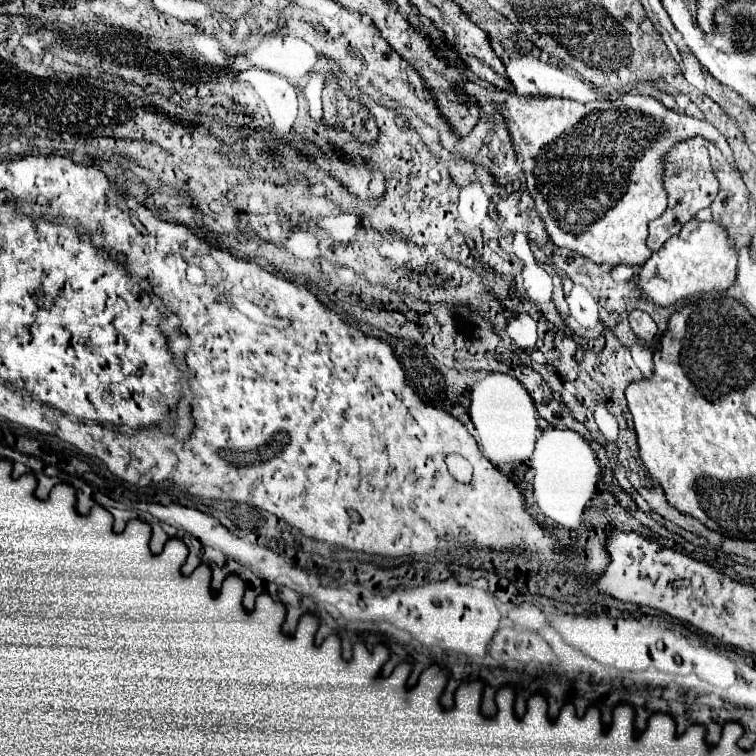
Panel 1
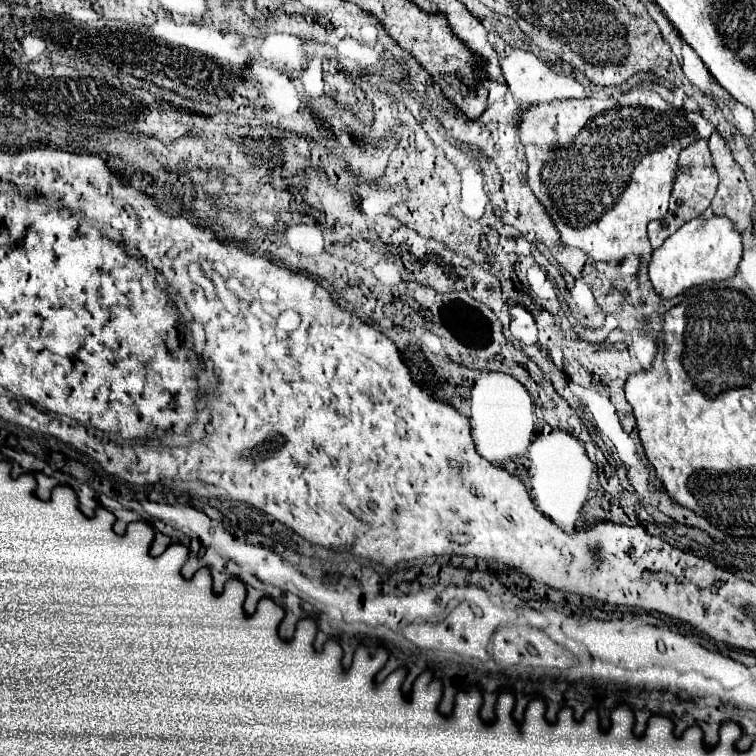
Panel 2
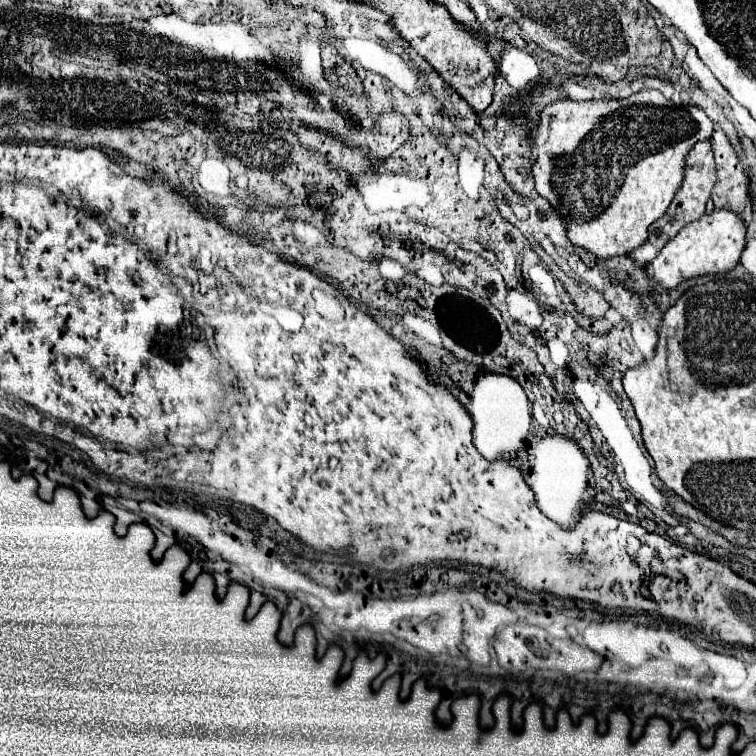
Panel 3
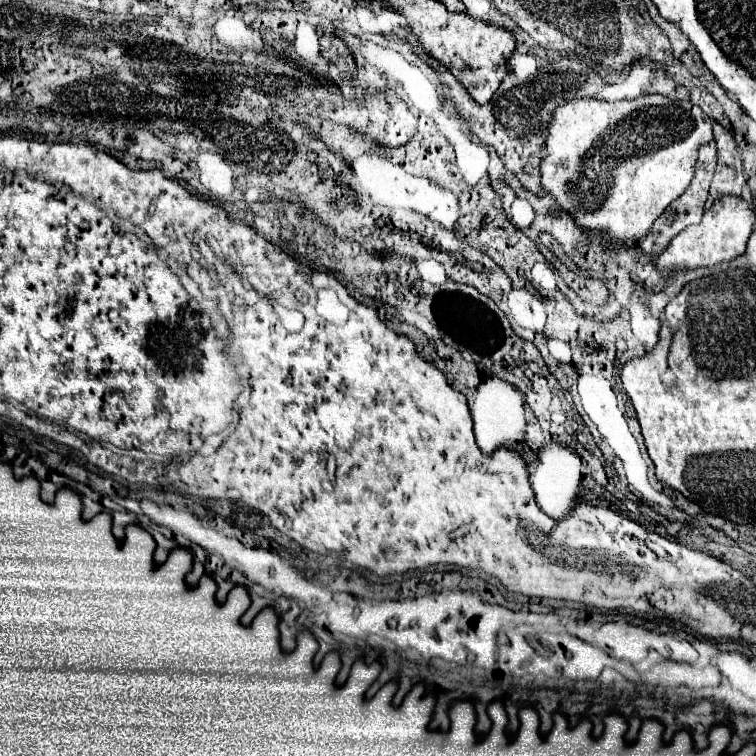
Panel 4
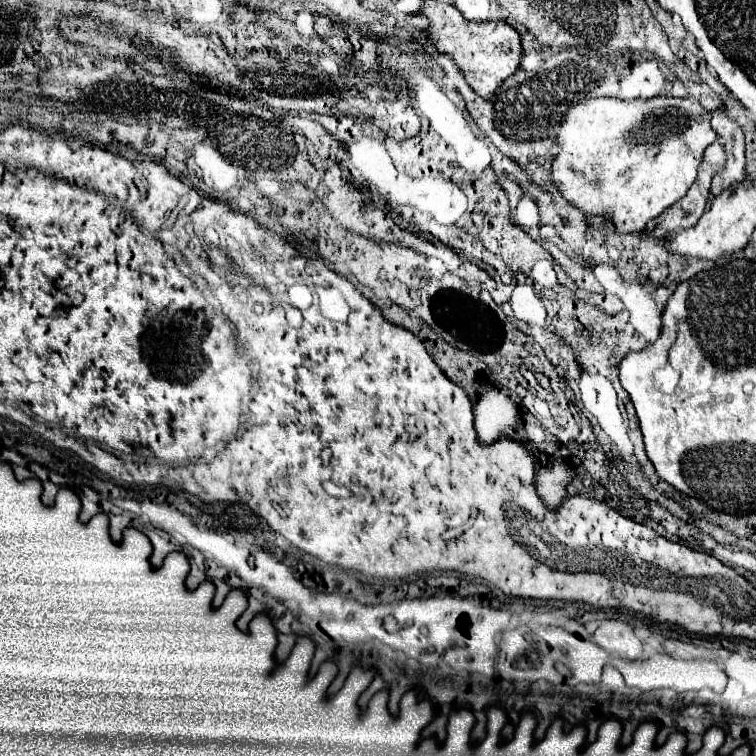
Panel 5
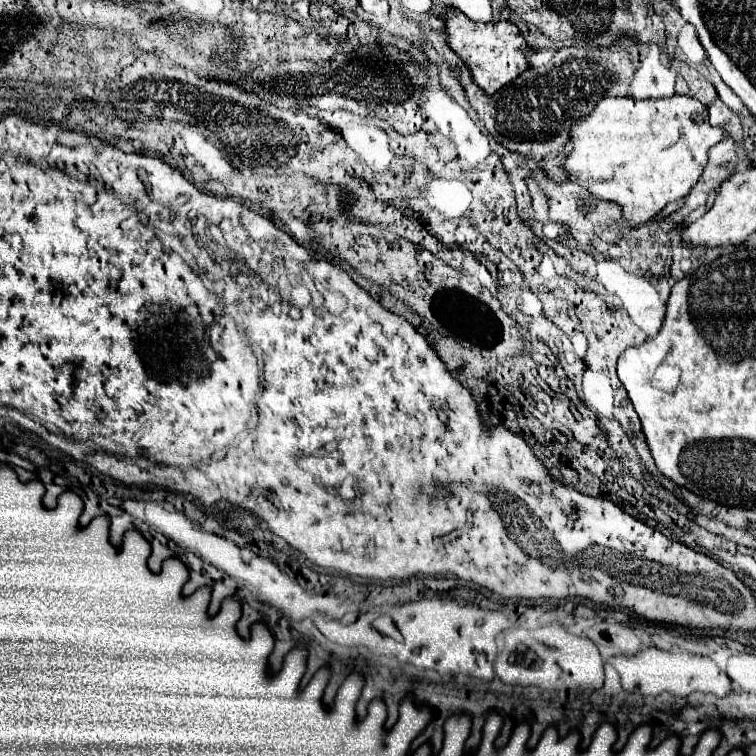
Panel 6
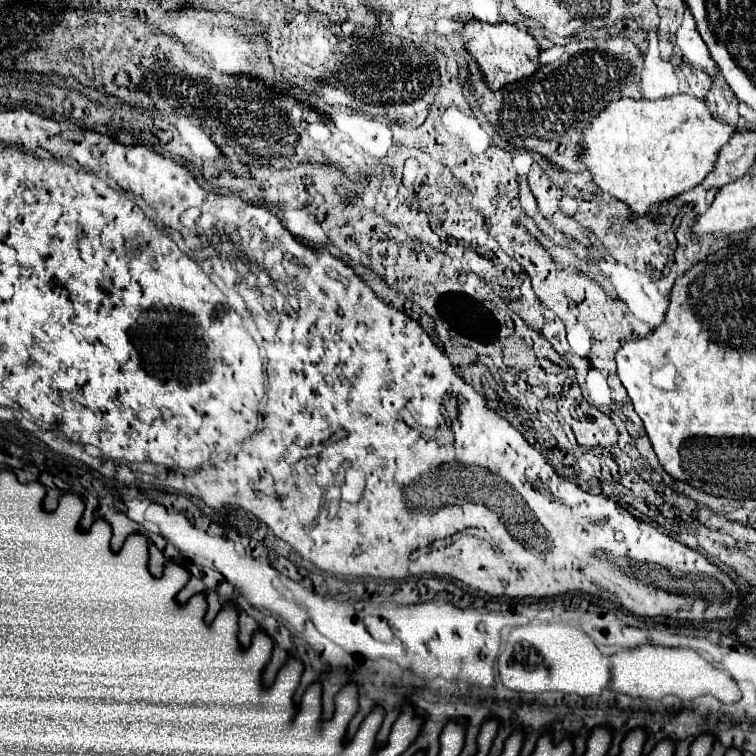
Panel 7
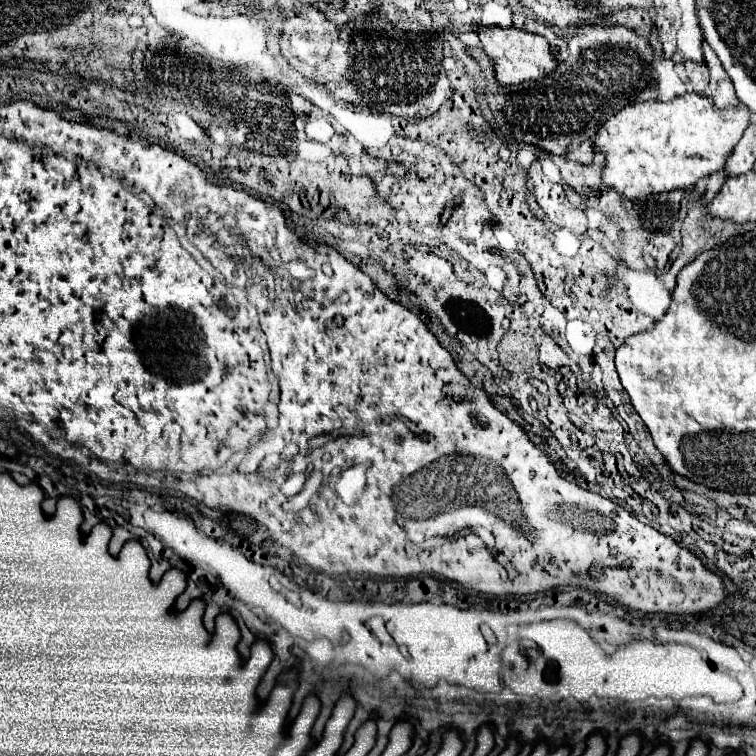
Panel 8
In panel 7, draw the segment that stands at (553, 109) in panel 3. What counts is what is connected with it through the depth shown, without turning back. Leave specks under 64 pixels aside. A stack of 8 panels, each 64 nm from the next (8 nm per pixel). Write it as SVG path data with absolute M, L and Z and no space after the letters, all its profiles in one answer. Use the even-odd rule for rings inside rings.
M676 94L662 100L618 98L608 102L606 108L582 132L578 160L584 162L586 170L592 174L592 182L602 192L624 202L636 218L642 218L650 212L652 206L678 198L684 192L696 188L712 170L716 152L728 142L732 134L734 128L730 124L720 124L714 120L706 108L706 102L690 94Z

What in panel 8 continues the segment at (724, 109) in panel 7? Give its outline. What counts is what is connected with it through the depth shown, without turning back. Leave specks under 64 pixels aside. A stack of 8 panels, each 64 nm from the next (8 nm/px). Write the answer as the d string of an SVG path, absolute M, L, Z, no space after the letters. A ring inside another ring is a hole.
M704 44L704 56L706 56L706 66L710 70L710 84L708 84L708 98L714 102L716 110L724 108L736 108L740 102L734 94L732 82L728 80L728 74L724 72L722 64L716 60L716 54L708 44Z

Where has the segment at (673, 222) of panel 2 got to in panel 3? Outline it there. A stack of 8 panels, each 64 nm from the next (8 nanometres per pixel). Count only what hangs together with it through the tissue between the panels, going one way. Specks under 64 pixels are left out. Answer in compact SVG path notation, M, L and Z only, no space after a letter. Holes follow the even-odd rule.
M698 142L694 144L694 148L688 152L686 156L686 164L690 164L690 174L684 174L684 180L682 180L682 186L680 190L676 192L674 200L670 202L668 206L668 212L656 220L652 226L650 226L650 242L660 250L664 248L664 244L674 238L680 228L684 228L688 222L692 220L698 220L704 210L706 210L706 202L710 200L710 194L712 194L712 188L716 184L716 168L714 168L714 156L712 156L712 148L710 148L710 142Z

